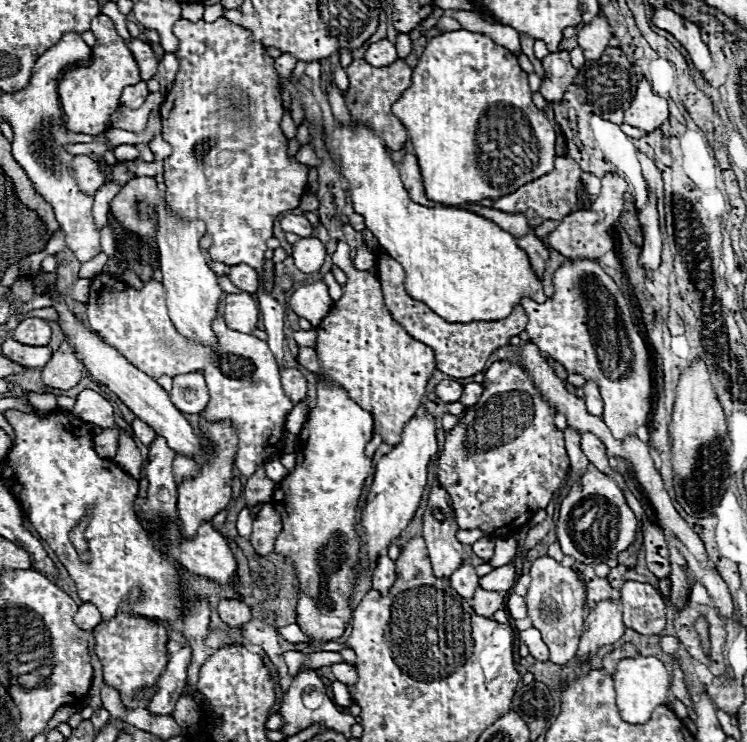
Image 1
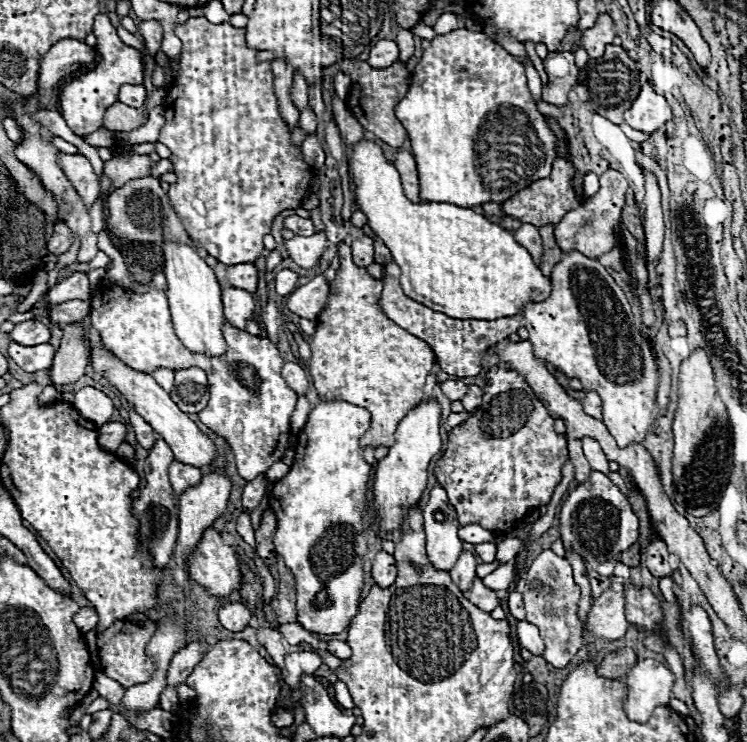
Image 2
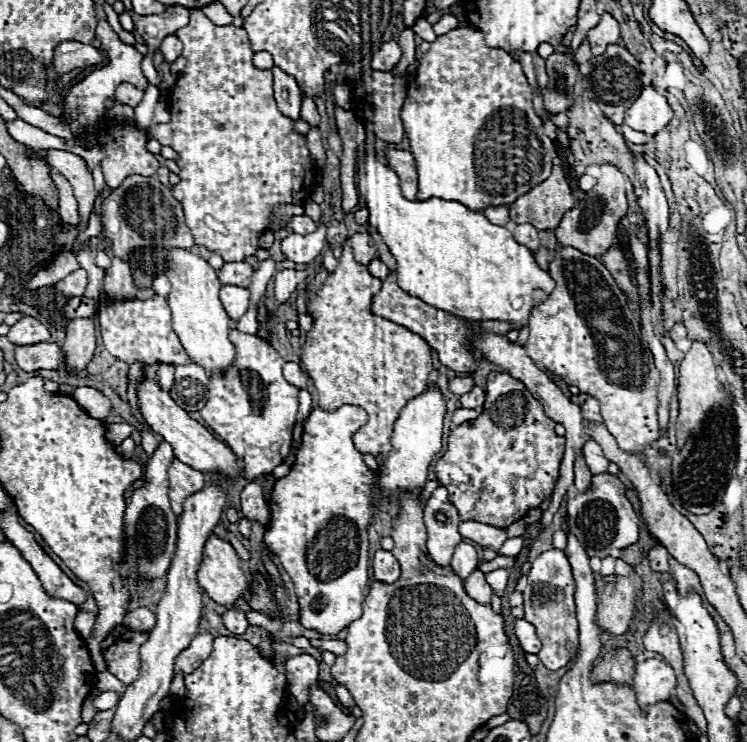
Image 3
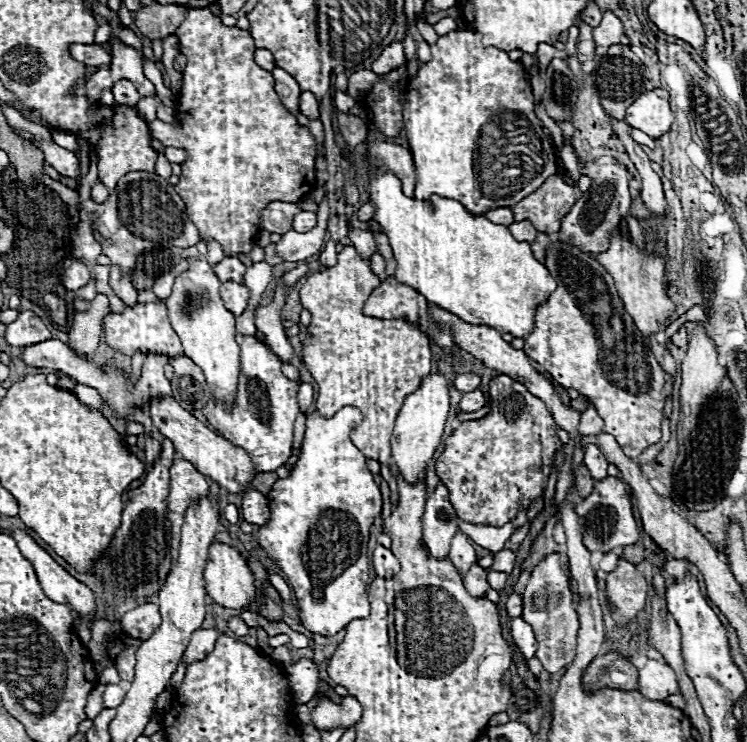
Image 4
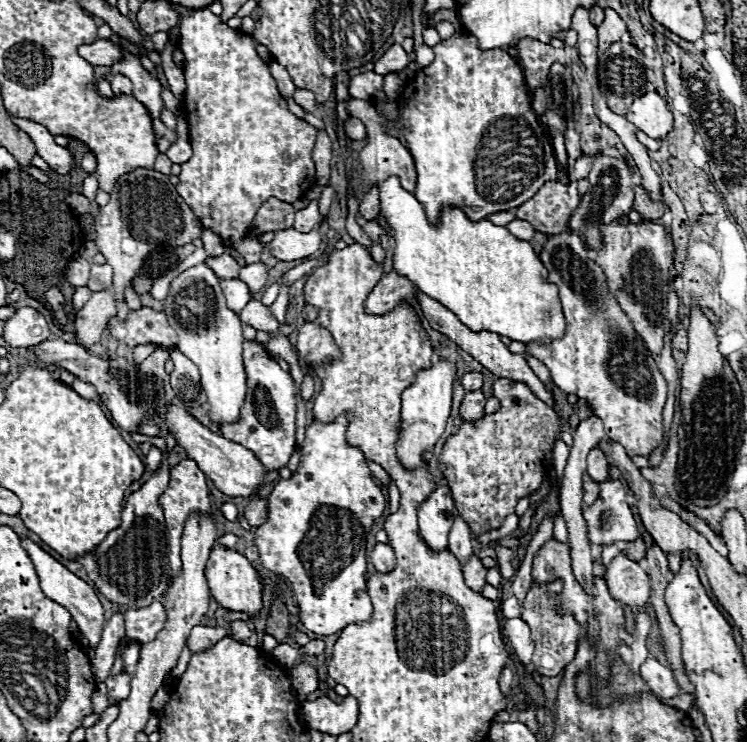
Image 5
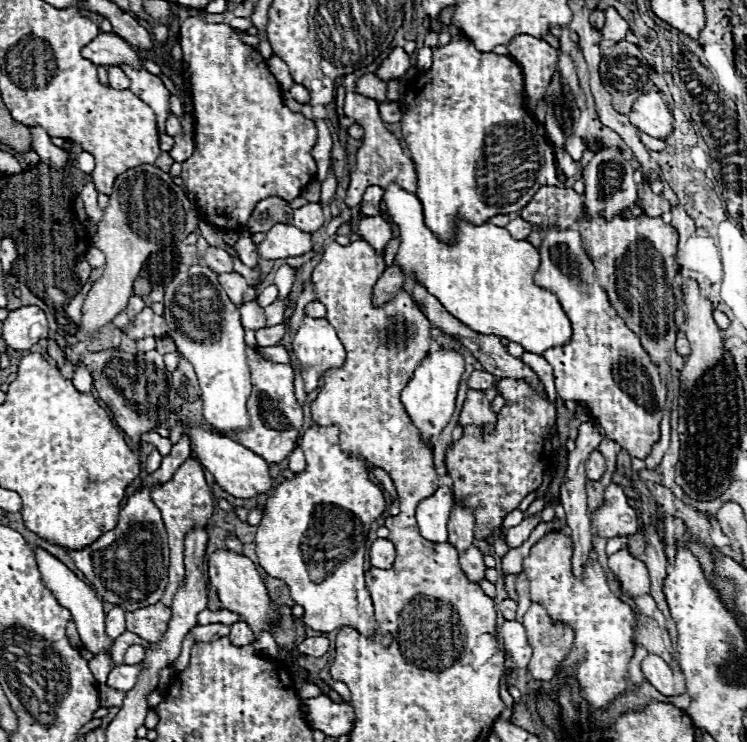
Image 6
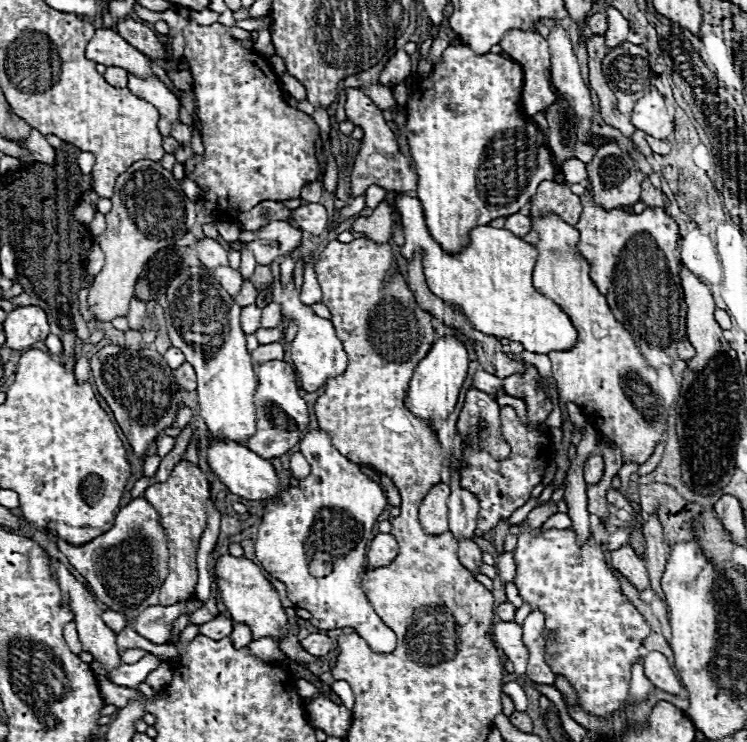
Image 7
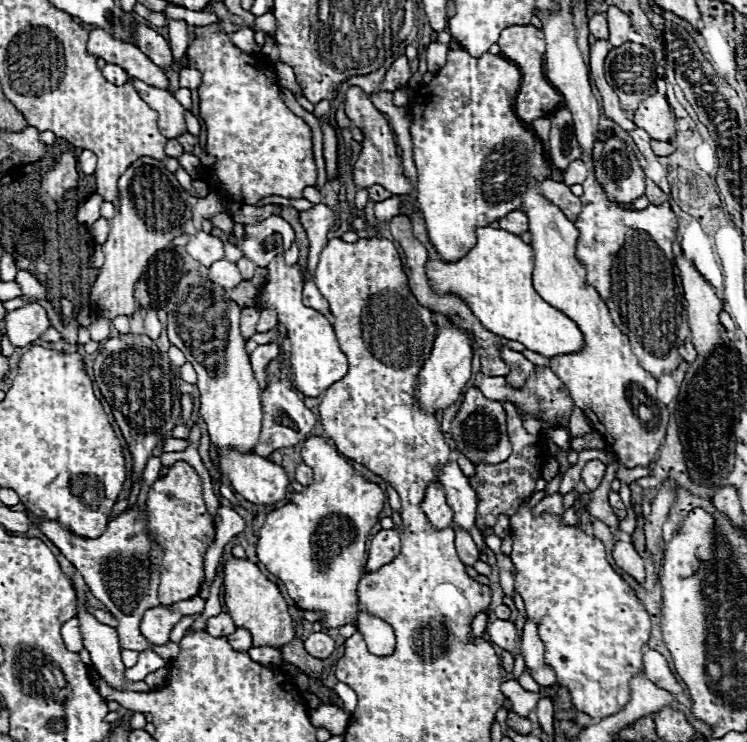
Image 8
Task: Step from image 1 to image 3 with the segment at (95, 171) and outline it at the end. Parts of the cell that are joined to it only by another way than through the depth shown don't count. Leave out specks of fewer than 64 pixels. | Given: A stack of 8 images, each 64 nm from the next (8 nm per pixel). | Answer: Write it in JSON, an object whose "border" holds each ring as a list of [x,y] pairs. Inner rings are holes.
{"border":[[[48,150],[48,162],[58,170],[74,188],[74,196],[80,206],[81,221],[76,227],[78,233],[86,229],[89,222],[89,214],[94,210],[94,200],[98,198],[98,192],[94,188],[94,178],[88,168],[88,164],[72,152],[64,150]]]}

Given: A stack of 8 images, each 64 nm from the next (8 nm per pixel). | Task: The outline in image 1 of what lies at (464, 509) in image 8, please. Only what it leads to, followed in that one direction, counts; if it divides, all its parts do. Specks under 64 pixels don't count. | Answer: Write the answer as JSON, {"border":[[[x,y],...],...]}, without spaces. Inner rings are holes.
{"border":[[[462,564],[452,576],[450,576],[450,586],[464,598],[470,600],[478,588],[478,576],[474,574],[472,564]]]}

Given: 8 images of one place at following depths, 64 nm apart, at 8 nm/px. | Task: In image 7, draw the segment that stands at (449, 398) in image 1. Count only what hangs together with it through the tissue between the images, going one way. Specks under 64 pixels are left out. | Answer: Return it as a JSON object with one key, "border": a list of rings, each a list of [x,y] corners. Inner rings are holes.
{"border":[[[476,370],[474,378],[472,378],[472,388],[482,390],[486,394],[498,394],[502,390],[502,380],[484,370]]]}

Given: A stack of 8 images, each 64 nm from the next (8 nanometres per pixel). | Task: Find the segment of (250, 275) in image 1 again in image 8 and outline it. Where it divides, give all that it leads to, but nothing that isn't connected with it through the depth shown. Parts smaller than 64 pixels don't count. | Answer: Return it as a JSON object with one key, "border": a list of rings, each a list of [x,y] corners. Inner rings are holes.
{"border":[[[202,230],[190,236],[190,242],[186,244],[186,250],[194,260],[198,260],[204,266],[212,266],[216,260],[224,258],[222,242],[216,236],[212,236],[208,232],[202,232]]]}

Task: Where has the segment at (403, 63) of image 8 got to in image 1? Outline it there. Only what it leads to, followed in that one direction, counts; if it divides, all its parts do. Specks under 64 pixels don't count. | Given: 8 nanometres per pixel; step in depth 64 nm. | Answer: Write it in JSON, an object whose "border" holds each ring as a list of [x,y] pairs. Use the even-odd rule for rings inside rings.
{"border":[[[380,40],[380,42],[370,44],[364,60],[370,62],[372,66],[382,68],[382,66],[390,66],[390,62],[396,62],[398,56],[396,56],[396,48],[390,40]]]}

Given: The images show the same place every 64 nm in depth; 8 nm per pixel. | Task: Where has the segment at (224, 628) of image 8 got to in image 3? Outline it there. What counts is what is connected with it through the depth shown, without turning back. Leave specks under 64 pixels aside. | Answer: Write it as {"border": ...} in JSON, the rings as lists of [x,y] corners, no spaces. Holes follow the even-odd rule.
{"border":[[[198,634],[192,638],[190,646],[182,650],[174,662],[174,674],[190,674],[194,668],[198,668],[212,650],[212,636],[210,634]]]}

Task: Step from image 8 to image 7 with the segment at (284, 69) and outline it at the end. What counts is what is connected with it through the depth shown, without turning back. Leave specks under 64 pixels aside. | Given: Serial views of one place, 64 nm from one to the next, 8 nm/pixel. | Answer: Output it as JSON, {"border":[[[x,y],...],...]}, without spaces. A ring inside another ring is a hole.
{"border":[[[288,72],[280,78],[280,82],[282,82],[282,88],[284,88],[292,98],[296,98],[296,100],[306,100],[306,90],[304,90],[304,86],[302,86],[296,78],[292,78]]]}

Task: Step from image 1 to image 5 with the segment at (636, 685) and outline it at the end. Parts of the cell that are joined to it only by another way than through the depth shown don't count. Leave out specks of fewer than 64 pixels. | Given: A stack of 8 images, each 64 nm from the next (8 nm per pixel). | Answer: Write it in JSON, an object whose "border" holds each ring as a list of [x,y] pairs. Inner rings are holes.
{"border":[[[652,656],[640,666],[640,676],[658,698],[672,698],[680,692],[672,670]]]}

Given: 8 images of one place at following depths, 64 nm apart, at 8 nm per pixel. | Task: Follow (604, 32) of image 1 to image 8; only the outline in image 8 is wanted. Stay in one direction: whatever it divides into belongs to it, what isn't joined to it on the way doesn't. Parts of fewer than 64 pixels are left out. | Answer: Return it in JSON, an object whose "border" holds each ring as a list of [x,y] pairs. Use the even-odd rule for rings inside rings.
{"border":[[[610,6],[608,12],[606,12],[606,16],[608,16],[608,28],[610,28],[608,42],[614,48],[618,48],[624,42],[628,42],[628,32],[630,32],[630,26],[632,26],[630,18],[622,10],[618,10],[616,6]]]}

